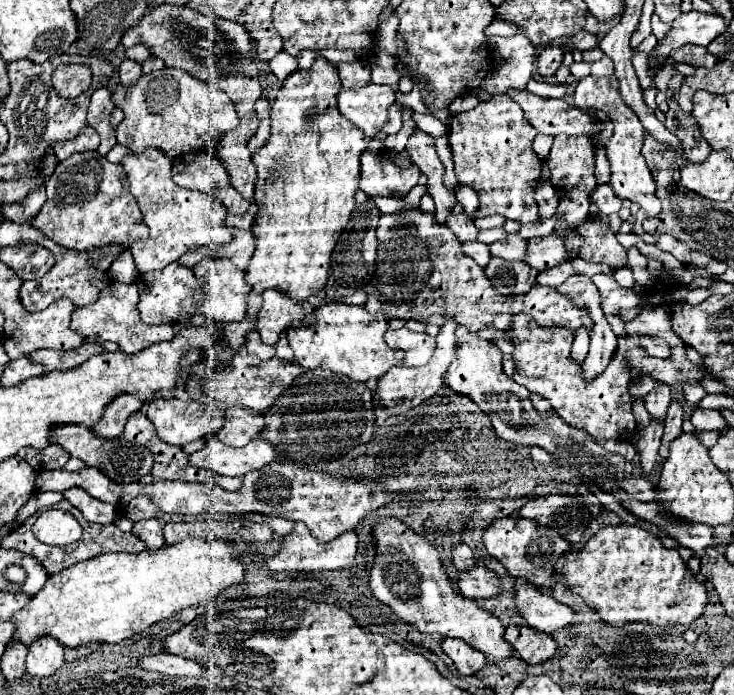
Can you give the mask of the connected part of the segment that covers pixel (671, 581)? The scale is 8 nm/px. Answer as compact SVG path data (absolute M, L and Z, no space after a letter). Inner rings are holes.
M609 525L597 531L585 547L573 555L567 553L561 575L565 577L567 589L579 595L589 609L599 613L601 621L611 627L623 627L627 623L653 623L653 625L689 625L703 615L707 605L705 585L689 571L685 561L675 549L661 545L659 537L635 527L635 525Z

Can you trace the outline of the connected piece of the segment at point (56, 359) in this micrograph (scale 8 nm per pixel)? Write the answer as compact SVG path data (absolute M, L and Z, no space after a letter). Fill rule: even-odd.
M83 343L79 345L77 349L67 349L67 351L47 351L47 349L41 349L41 351L35 351L31 353L29 357L35 361L41 361L41 365L45 367L45 373L49 371L55 371L55 369L75 369L79 367L81 363L85 363L89 357L93 355L99 355L103 353L105 349L97 343L97 345L91 345L91 343Z

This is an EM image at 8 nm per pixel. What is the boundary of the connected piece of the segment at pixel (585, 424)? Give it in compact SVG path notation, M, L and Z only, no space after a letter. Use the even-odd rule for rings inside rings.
M665 307L657 309L643 309L641 315L637 315L633 321L627 323L627 337L619 339L619 347L615 353L615 359L611 359L611 365L605 369L605 373L595 381L583 381L579 375L579 365L571 359L569 351L573 345L573 331L563 327L541 327L537 321L529 315L513 315L507 329L511 333L511 341L515 345L515 351L511 355L505 355L505 359L511 359L515 365L513 379L527 387L531 393L537 393L545 397L553 411L571 427L583 429L593 437L605 437L605 439L629 439L635 433L635 417L631 413L633 399L627 391L627 385L635 377L649 375L657 381L667 381L667 385L685 385L687 377L695 375L695 383L703 379L703 371L697 369L685 355L685 343L673 333L671 319ZM651 335L651 337L663 337L671 345L671 361L659 361L653 357L647 357L643 349L639 349L639 337Z

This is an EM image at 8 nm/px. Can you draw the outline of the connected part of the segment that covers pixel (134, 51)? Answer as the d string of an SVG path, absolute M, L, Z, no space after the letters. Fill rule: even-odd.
M135 45L135 47L131 47L131 49L127 49L127 57L129 59L135 59L135 61L139 61L139 63L143 63L147 57L151 57L153 53L151 53L151 49L149 47L145 47L145 45Z

